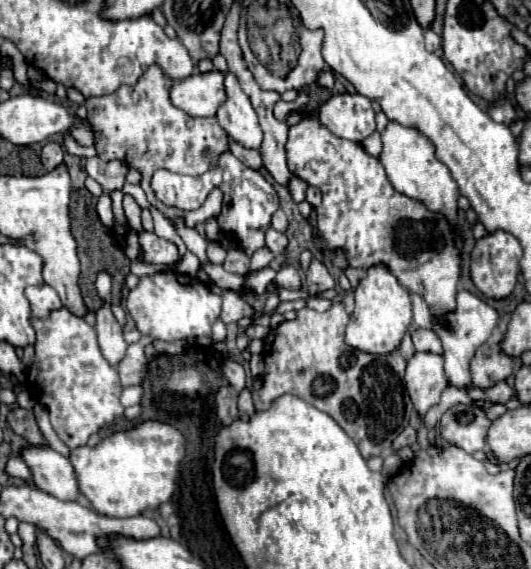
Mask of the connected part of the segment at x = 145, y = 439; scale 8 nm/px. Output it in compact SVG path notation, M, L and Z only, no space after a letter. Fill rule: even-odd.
M143 421L139 427L113 433L97 447L73 449L69 461L75 467L79 489L91 507L107 517L135 517L145 509L157 509L173 499L179 467L185 459L185 435L169 423Z

